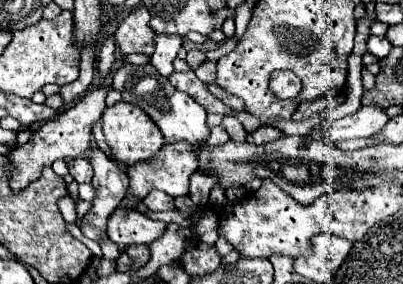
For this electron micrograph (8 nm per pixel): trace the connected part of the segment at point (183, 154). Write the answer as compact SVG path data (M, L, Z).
M174 143L174 145L164 145L152 159L148 159L148 163L136 163L128 167L128 179L130 179L130 187L124 195L124 199L120 201L118 207L122 209L136 209L140 201L144 201L144 197L158 189L168 193L170 197L180 197L188 193L188 181L190 175L196 171L196 149L200 145L198 143Z

